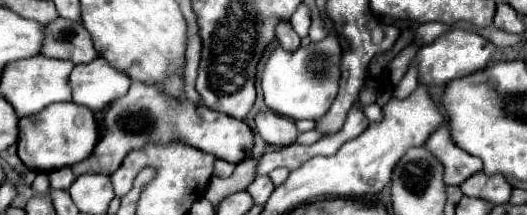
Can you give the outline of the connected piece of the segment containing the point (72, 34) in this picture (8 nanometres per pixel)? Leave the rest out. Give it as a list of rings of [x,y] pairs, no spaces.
[[[57,18],[51,24],[43,26],[43,44],[39,54],[59,60],[71,60],[75,64],[97,58],[91,36],[83,28],[83,24],[71,24],[63,18]]]

